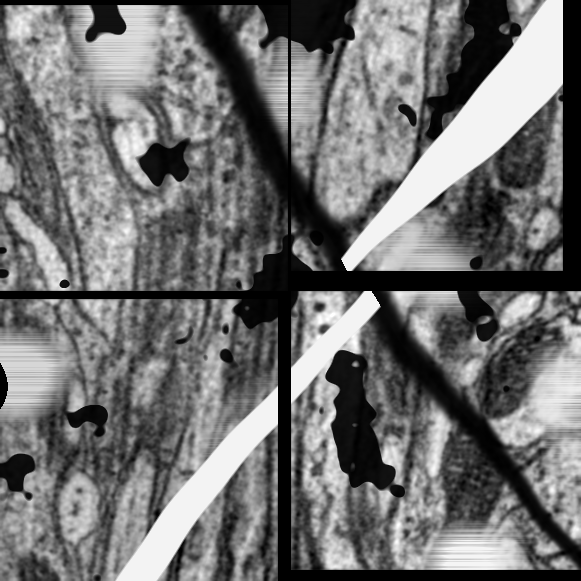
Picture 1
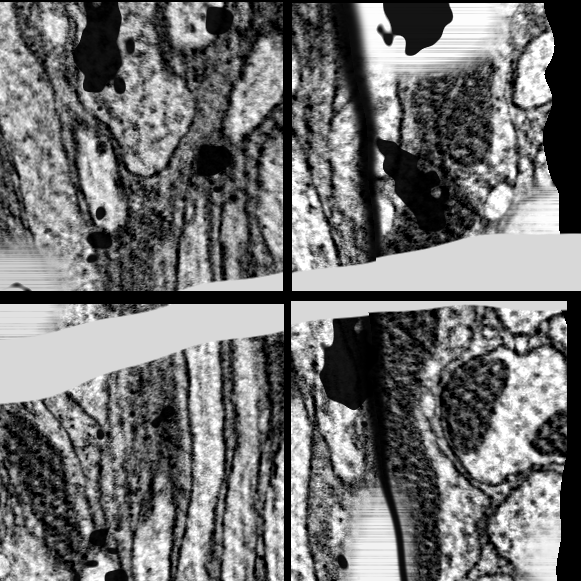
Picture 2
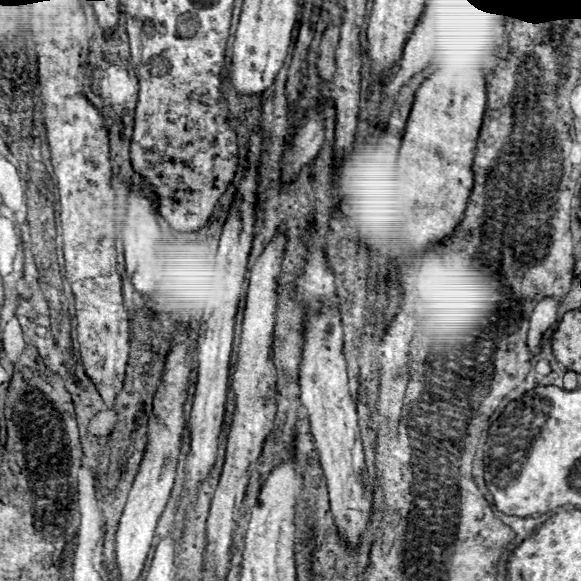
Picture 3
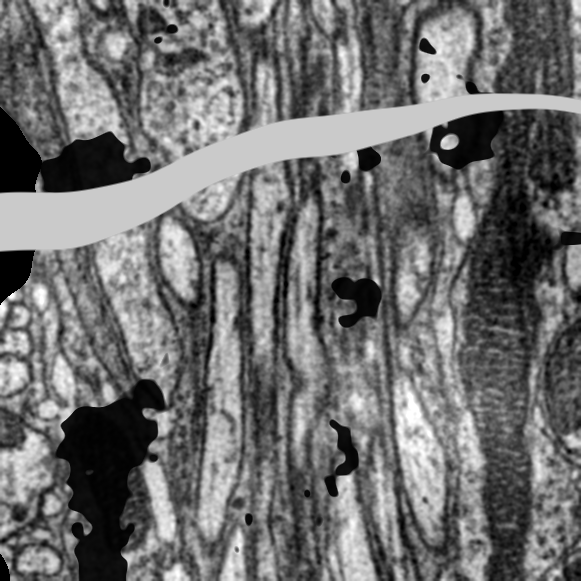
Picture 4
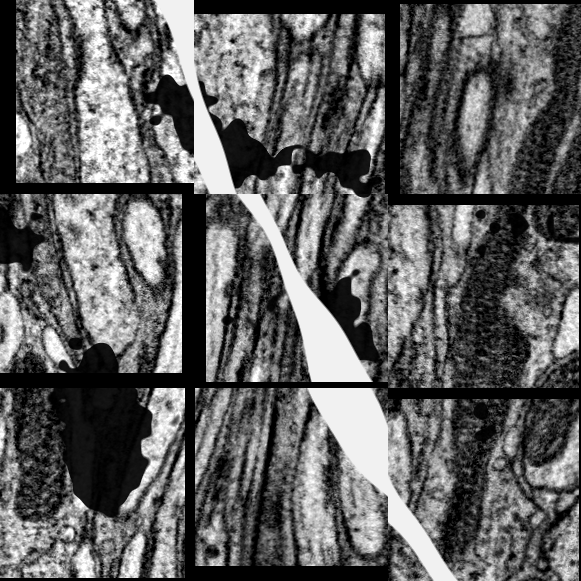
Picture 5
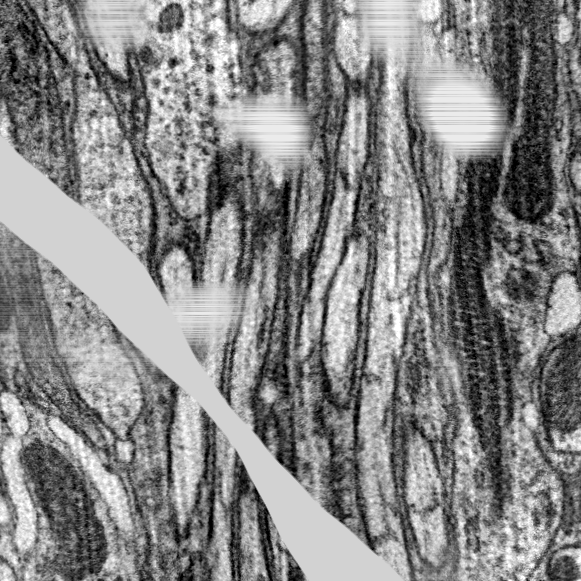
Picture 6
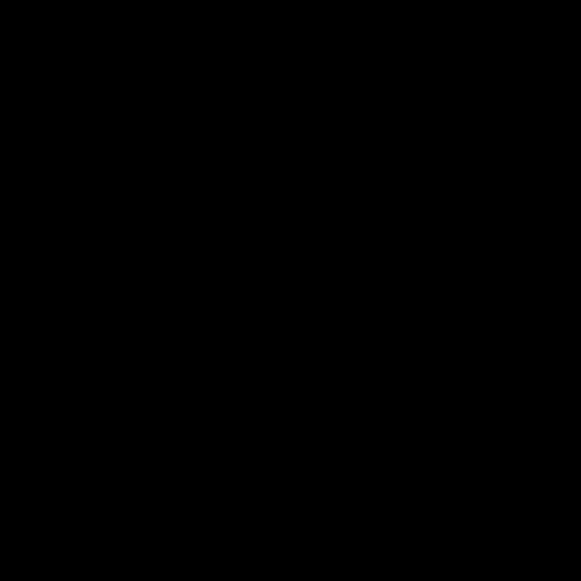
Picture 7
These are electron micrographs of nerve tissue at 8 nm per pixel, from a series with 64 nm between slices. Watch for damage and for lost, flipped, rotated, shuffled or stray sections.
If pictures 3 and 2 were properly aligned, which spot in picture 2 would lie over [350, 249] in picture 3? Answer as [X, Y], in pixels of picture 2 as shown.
[331, 177]

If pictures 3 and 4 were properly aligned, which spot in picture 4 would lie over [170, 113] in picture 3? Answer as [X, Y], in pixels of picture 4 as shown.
[173, 67]

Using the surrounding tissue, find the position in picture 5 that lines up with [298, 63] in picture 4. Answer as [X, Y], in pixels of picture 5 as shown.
[330, 94]

